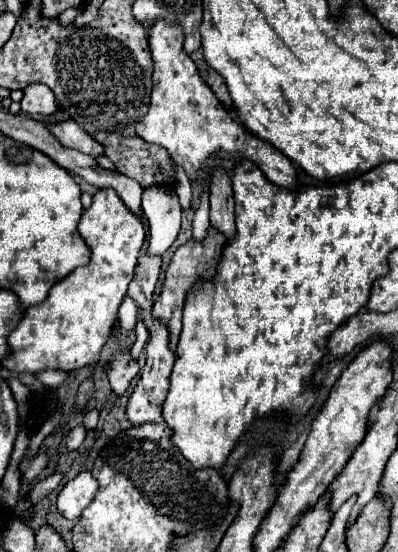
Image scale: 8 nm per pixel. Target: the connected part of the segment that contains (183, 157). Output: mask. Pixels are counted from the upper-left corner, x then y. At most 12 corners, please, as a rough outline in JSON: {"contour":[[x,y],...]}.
{"contour":[[180,26],[148,28],[154,72],[142,140],[190,178],[214,152],[276,186],[294,164],[234,122],[184,52]]}

